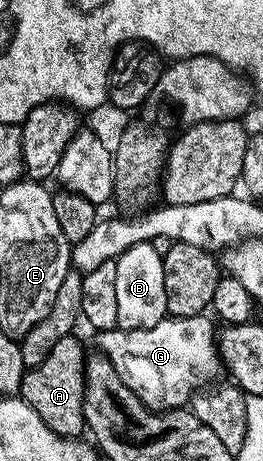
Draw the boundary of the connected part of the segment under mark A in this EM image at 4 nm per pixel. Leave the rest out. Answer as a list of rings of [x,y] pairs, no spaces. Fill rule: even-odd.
[[[76,334],[63,337],[55,344],[55,349],[39,365],[26,370],[21,382],[20,398],[24,399],[41,420],[57,435],[64,439],[77,439],[80,431],[86,430],[83,413],[83,393],[85,392],[85,360],[87,350],[77,340]]]

